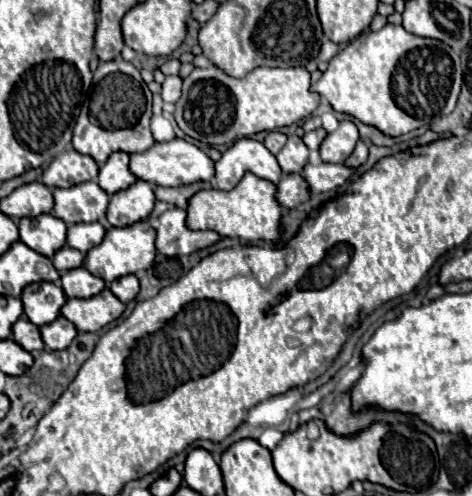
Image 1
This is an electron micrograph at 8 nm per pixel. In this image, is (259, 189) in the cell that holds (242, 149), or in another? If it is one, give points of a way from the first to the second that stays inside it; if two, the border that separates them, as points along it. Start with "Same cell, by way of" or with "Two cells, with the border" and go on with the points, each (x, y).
Two cells, with the border (214, 187), (226, 191), (232, 190), (247, 172), (276, 184)

